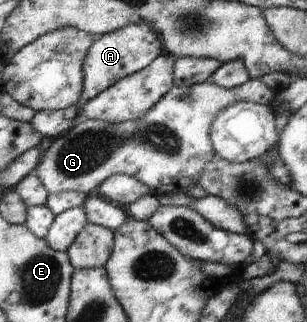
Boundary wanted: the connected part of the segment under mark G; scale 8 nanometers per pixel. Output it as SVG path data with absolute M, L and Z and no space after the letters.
M249 79L240 87L226 89L212 83L211 80L196 85L172 86L172 89L160 99L148 113L140 119L120 123L81 119L68 133L58 137L48 151L41 156L40 165L35 174L51 193L75 191L88 194L100 187L105 179L114 174L128 174L150 187L153 194L159 196L174 195L174 193L187 194L190 187L198 185L204 167L217 156L210 139L210 127L216 115L226 107L238 101L251 101L260 105L270 106L275 99L276 91L268 87L262 80Z

